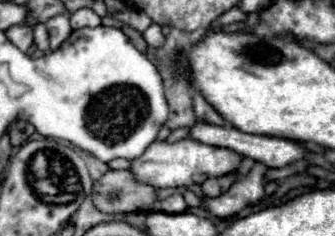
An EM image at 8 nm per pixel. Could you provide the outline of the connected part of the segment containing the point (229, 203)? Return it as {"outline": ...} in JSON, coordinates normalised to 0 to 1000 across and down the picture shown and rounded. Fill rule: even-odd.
{"outline":[[[776,686],[743,720],[743,737],[719,746],[672,822],[648,839],[612,839],[600,847],[600,881],[630,898],[648,924],[690,924],[713,907],[737,864],[755,864],[788,835],[791,758],[788,716],[797,716]]]}

